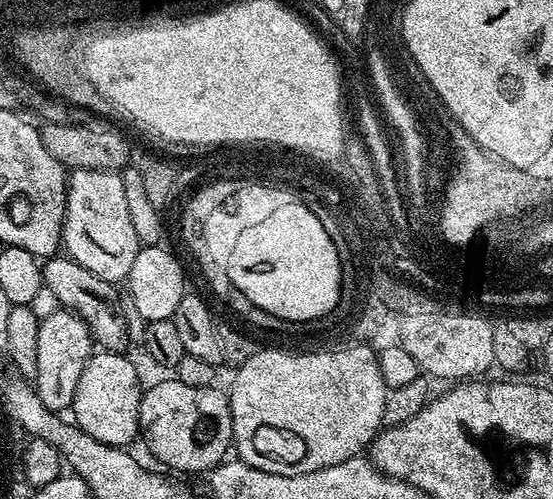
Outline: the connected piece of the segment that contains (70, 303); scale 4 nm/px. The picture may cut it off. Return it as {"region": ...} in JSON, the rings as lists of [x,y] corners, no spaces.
{"region":[[[62,253],[47,258],[42,263],[42,282],[56,293],[65,310],[74,312],[86,322],[93,342],[99,348],[116,352],[125,348],[122,346],[126,343],[126,319],[106,300],[113,297],[115,284],[96,277],[96,273],[84,269],[84,265]]]}

